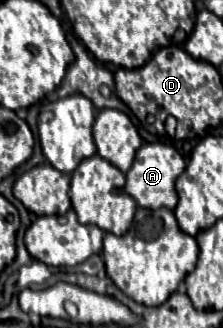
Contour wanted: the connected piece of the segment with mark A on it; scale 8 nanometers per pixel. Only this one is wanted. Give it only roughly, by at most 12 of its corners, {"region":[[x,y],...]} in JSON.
{"region":[[144,143],[126,191],[144,209],[174,209],[184,157]]}

